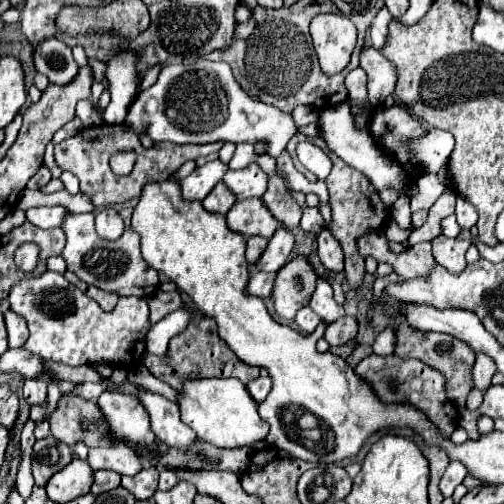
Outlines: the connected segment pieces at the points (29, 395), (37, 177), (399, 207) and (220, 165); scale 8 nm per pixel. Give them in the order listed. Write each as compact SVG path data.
M26 380L24 382L24 400L28 404L42 404L46 400L46 382Z
M42 165L36 174L30 178L26 185L26 188L31 190L39 190L42 186L47 184L51 178L52 175L49 169L45 165Z
M400 196L400 198L394 202L390 214L392 214L392 218L398 222L398 226L408 228L408 226L410 226L410 214L412 214L412 212L410 212L410 198Z
M214 160L208 162L200 168L196 168L190 176L186 176L180 184L182 184L182 196L186 200L204 200L206 194L224 178L224 174L228 172L228 164L224 164L222 160Z

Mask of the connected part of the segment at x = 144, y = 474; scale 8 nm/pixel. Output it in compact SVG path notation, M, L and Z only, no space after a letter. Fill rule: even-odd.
M144 468L140 474L134 474L134 478L122 476L122 486L130 490L136 500L148 500L158 490L158 468Z

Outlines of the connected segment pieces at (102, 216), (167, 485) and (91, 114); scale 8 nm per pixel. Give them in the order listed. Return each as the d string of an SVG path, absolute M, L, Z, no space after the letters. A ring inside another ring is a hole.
M102 208L96 214L96 232L104 240L116 240L124 234L124 220L114 208Z
M160 470L160 490L170 490L178 484L178 478L172 470Z
M91 99L78 102L78 106L76 106L76 116L82 120L82 126L84 126L84 128L88 128L88 126L98 126L98 124L100 124L100 118L98 118L96 110L92 108Z

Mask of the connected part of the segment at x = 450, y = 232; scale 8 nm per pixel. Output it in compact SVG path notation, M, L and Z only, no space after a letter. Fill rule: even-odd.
M454 216L442 218L442 220L440 220L440 228L442 228L444 236L448 236L448 238L456 238L456 236L460 234L460 226L456 224L456 218L454 218Z

